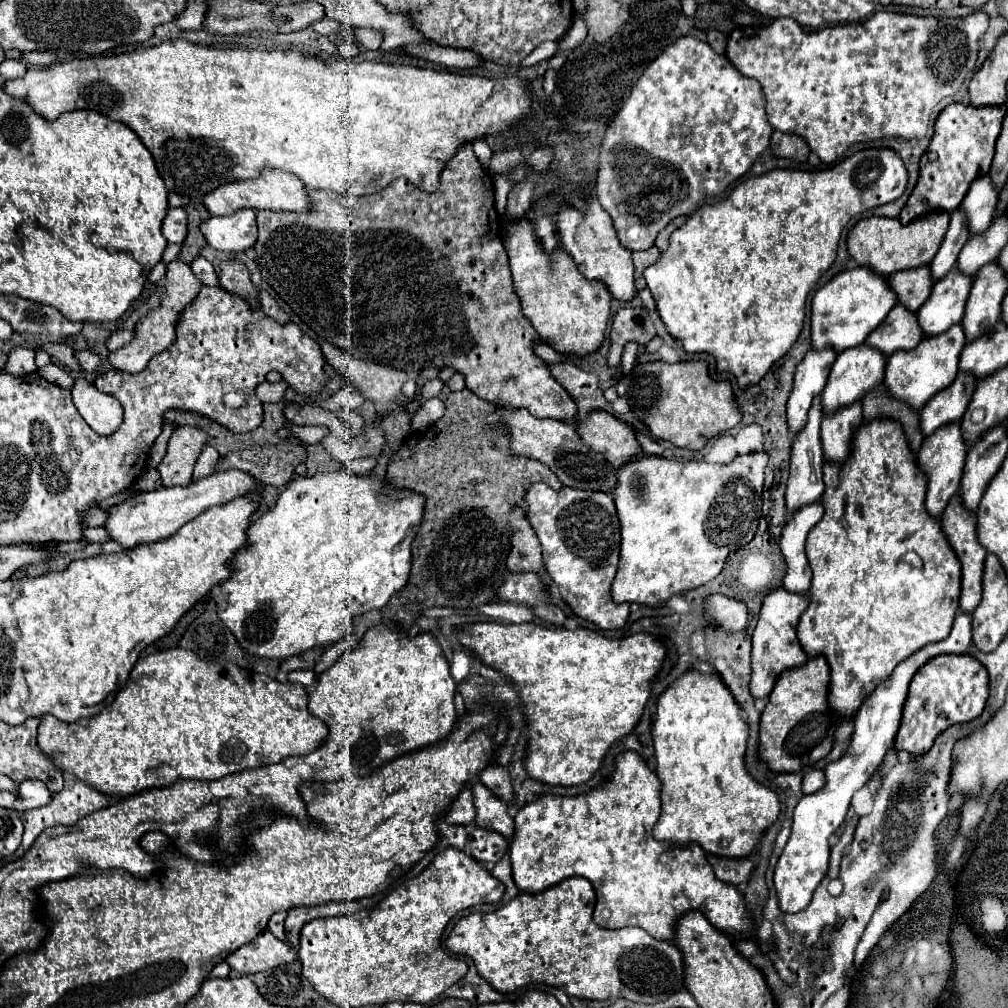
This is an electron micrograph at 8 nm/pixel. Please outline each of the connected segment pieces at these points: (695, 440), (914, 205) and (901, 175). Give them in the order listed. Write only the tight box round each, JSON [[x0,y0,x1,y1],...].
[[616,361,742,449],[898,103,1004,225],[644,149,908,391]]

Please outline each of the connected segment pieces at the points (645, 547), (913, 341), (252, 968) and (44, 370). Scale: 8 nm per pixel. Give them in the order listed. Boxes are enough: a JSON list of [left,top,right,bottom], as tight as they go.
[[612,451,768,607],[866,305,922,357],[225,929,298,975],[37,363,74,389]]

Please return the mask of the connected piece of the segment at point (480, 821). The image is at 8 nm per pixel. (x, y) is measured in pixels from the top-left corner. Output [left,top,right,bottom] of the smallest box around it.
[470,781,514,839]

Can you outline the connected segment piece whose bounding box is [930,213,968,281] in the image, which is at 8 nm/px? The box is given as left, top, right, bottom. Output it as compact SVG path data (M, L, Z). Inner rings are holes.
M952 213L948 233L936 253L936 257L930 263L930 275L934 281L940 281L948 275L948 271L954 267L960 249L968 241L968 233L964 233L964 221L960 221L960 213Z

